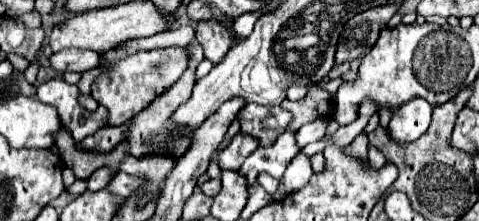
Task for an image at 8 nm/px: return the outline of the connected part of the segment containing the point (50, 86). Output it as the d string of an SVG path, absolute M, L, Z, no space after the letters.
M54 78L38 86L36 94L40 102L56 106L64 128L72 134L76 144L108 124L108 112L104 112L102 106L96 112L84 110L78 104L78 86L66 84L62 78Z

